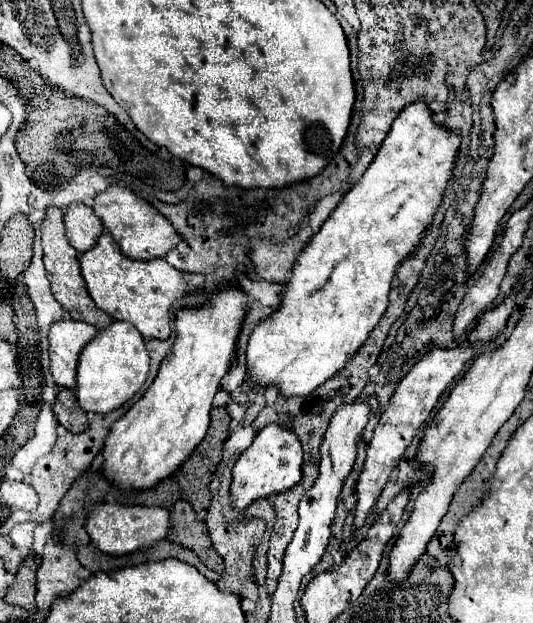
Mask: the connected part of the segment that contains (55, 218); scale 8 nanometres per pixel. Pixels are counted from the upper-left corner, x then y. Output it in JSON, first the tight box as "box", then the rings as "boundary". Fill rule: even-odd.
{"box":[41,206,111,330],"boundary":[[[49,206],[45,212],[45,218],[41,222],[41,240],[43,240],[43,260],[45,260],[45,268],[47,268],[47,278],[51,282],[51,292],[57,298],[57,302],[71,314],[73,320],[81,320],[87,324],[93,324],[97,330],[103,330],[105,326],[111,324],[111,316],[105,314],[103,310],[99,310],[95,306],[95,302],[91,300],[91,296],[87,294],[85,288],[85,280],[81,276],[79,270],[79,252],[75,248],[71,248],[71,244],[65,238],[65,226],[63,226],[63,210]]]}

